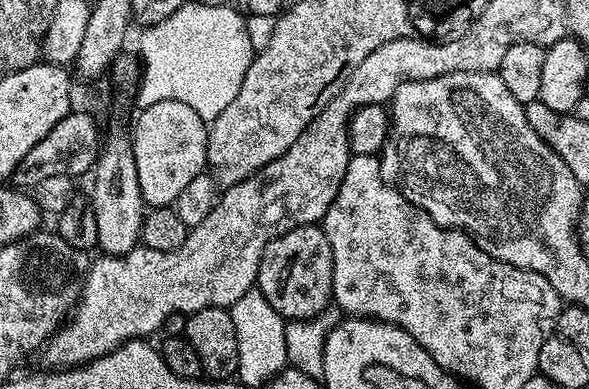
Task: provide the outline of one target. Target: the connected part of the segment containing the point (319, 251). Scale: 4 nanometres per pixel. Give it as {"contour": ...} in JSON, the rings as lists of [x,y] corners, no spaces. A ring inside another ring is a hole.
{"contour":[[[319,224],[303,225],[286,231],[262,251],[256,285],[266,295],[270,307],[293,321],[307,321],[329,308],[332,301],[334,255]]]}

